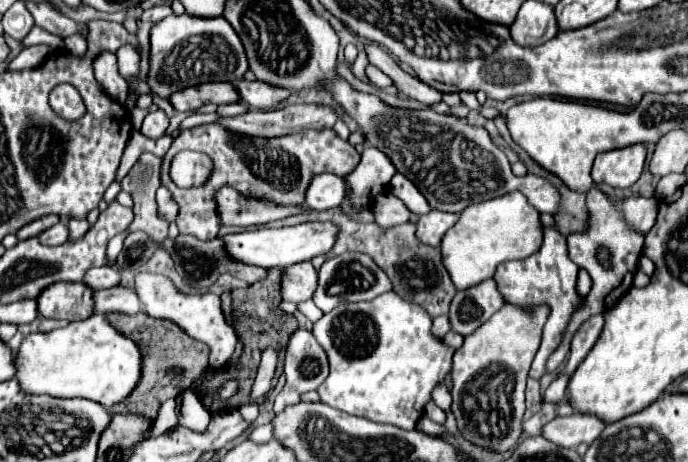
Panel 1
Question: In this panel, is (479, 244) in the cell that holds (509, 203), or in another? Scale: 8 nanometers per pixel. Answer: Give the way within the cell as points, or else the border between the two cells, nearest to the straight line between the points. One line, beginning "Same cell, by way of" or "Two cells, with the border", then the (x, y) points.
Same cell, by way of (491, 232)

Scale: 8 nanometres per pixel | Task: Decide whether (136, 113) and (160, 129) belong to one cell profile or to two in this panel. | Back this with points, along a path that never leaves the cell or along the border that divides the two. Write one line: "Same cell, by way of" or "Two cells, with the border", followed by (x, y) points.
Two cells, with the border (139, 130), (142, 128), (142, 122), (144, 122), (144, 118), (146, 118), (148, 114), (156, 112), (156, 110), (160, 109)

